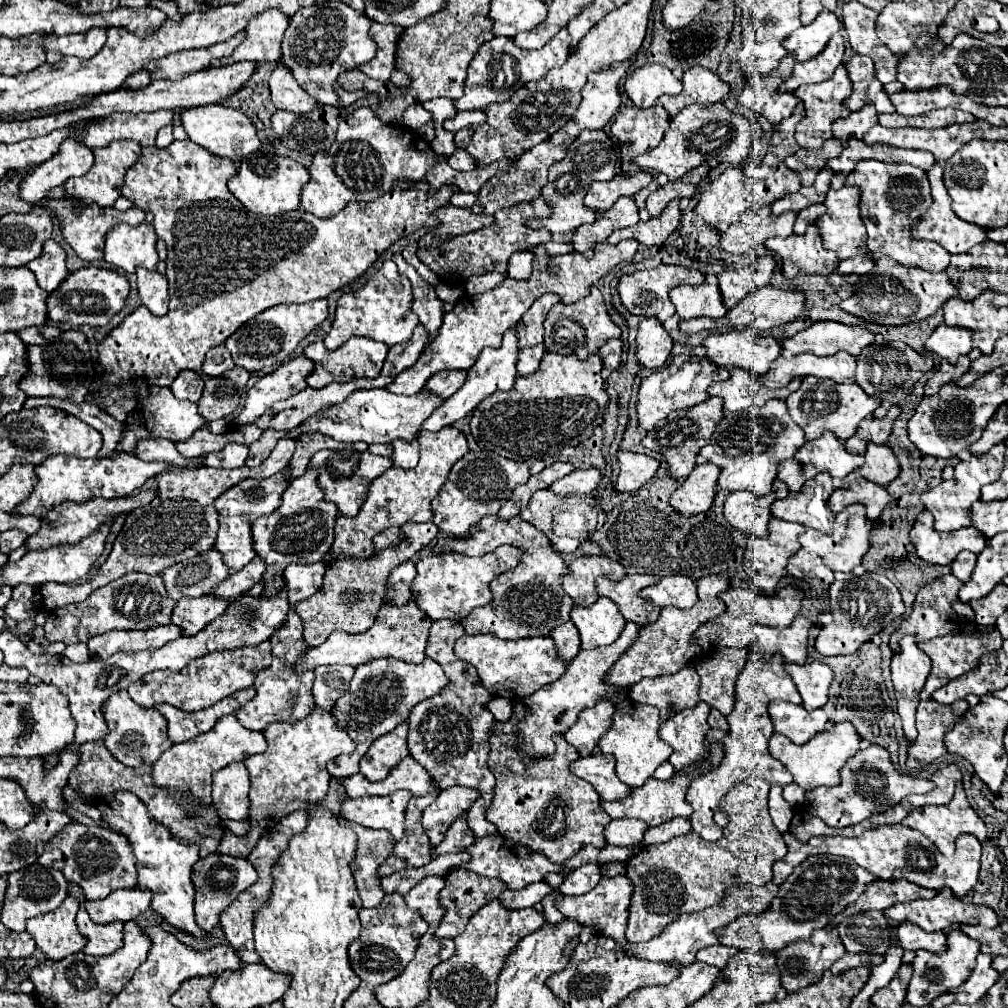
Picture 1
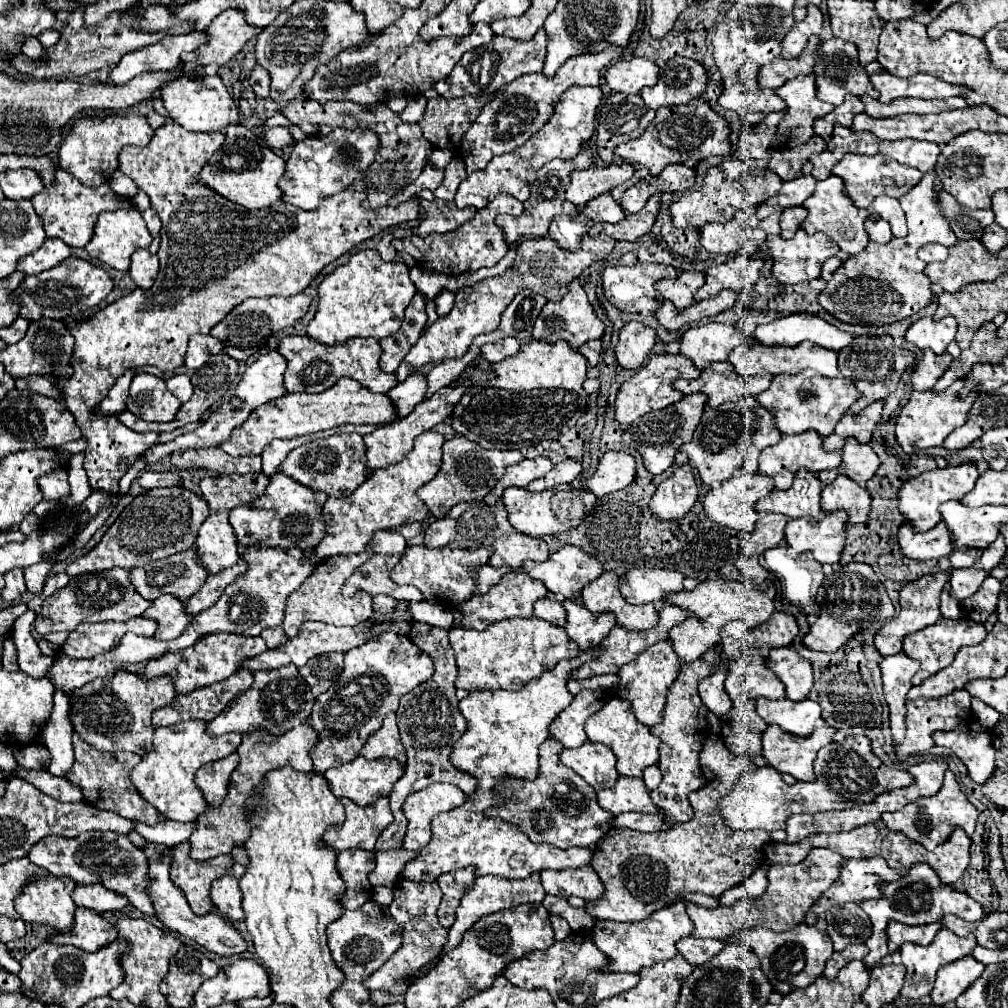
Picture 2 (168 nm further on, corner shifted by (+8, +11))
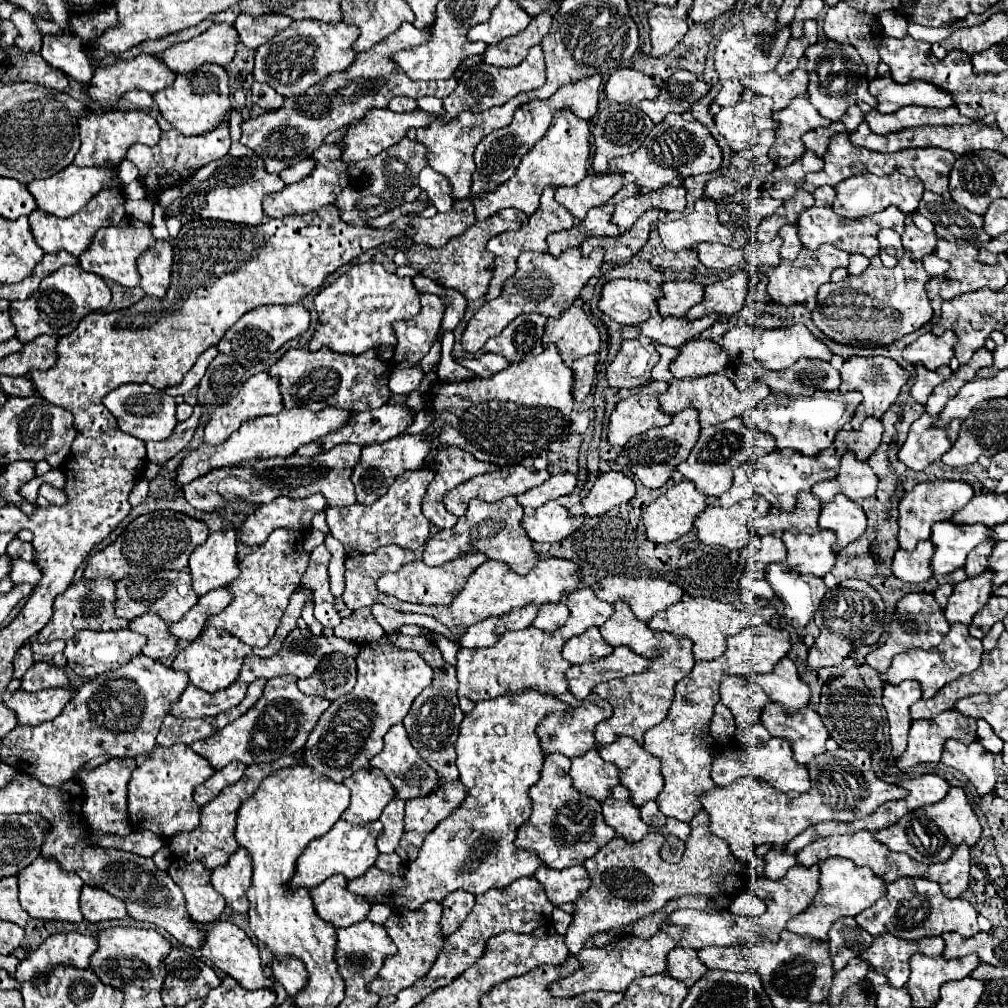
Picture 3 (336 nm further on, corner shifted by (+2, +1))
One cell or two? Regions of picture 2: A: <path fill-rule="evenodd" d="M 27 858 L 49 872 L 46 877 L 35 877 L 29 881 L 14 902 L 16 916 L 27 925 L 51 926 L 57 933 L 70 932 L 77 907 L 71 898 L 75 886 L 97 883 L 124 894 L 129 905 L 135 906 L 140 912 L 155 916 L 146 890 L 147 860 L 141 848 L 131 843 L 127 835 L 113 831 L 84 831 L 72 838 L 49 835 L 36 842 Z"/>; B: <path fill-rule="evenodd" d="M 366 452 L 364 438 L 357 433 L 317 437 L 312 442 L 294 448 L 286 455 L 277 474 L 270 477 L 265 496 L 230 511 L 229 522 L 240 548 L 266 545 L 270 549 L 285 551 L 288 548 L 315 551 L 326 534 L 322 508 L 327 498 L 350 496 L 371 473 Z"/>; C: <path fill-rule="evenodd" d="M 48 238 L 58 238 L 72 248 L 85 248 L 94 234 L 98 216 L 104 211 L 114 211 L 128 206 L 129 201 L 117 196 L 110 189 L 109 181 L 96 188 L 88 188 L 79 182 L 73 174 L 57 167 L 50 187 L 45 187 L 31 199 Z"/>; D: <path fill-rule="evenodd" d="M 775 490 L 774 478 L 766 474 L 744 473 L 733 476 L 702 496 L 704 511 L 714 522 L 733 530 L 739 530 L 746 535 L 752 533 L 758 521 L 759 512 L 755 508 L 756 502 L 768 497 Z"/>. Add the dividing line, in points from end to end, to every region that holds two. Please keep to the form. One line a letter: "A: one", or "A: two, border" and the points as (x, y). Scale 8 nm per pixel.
A: two, border (49, 875), (65, 876), (77, 884)
B: two, border (279, 470), (312, 489), (323, 491), (328, 496)
C: one
D: one

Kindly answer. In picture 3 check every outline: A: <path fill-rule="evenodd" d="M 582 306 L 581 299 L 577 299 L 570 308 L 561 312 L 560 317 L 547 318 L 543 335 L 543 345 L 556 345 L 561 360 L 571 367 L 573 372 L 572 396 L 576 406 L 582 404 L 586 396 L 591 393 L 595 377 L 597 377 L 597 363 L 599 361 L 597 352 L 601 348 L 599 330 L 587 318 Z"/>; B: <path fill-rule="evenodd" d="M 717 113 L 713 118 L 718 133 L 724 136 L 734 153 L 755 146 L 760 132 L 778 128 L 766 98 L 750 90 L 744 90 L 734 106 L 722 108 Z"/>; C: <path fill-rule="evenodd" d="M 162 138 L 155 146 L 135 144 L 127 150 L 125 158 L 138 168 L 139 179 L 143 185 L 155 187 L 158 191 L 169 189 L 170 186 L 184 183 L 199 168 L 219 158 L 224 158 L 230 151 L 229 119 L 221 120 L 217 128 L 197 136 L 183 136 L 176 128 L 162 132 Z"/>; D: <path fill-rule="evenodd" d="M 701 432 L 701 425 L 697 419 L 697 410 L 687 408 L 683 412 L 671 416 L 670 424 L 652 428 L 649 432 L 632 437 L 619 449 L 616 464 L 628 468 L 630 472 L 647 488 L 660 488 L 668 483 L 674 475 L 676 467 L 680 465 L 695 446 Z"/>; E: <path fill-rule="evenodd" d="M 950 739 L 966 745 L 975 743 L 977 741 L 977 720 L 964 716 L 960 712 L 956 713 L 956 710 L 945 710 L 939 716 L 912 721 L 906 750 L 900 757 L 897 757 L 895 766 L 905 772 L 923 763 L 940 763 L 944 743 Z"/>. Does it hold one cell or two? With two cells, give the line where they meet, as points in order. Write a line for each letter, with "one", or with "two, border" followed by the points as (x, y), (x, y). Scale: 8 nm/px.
A: two, border (597, 353), (579, 357), (571, 366)
B: one
C: one
D: one
E: one

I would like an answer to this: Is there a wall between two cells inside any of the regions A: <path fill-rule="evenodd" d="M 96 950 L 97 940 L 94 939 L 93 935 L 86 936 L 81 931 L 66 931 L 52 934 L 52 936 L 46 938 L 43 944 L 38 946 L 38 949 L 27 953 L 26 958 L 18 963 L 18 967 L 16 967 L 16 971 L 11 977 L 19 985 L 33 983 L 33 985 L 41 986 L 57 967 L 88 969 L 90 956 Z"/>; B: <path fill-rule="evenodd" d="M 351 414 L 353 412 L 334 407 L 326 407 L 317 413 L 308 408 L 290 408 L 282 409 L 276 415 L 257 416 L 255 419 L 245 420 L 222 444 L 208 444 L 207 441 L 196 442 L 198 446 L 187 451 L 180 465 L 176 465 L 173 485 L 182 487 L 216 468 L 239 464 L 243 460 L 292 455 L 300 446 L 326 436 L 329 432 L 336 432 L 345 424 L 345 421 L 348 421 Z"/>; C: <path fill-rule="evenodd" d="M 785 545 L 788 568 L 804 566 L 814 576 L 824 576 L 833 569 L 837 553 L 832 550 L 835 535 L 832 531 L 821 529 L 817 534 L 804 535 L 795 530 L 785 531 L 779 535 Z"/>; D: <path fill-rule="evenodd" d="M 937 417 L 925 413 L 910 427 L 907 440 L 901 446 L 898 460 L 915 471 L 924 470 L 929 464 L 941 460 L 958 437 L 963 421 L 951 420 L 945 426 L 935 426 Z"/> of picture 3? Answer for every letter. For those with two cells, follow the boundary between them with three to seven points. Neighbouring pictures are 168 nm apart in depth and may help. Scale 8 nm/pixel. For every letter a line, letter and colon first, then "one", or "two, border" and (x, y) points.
A: one
B: one
C: one
D: one

